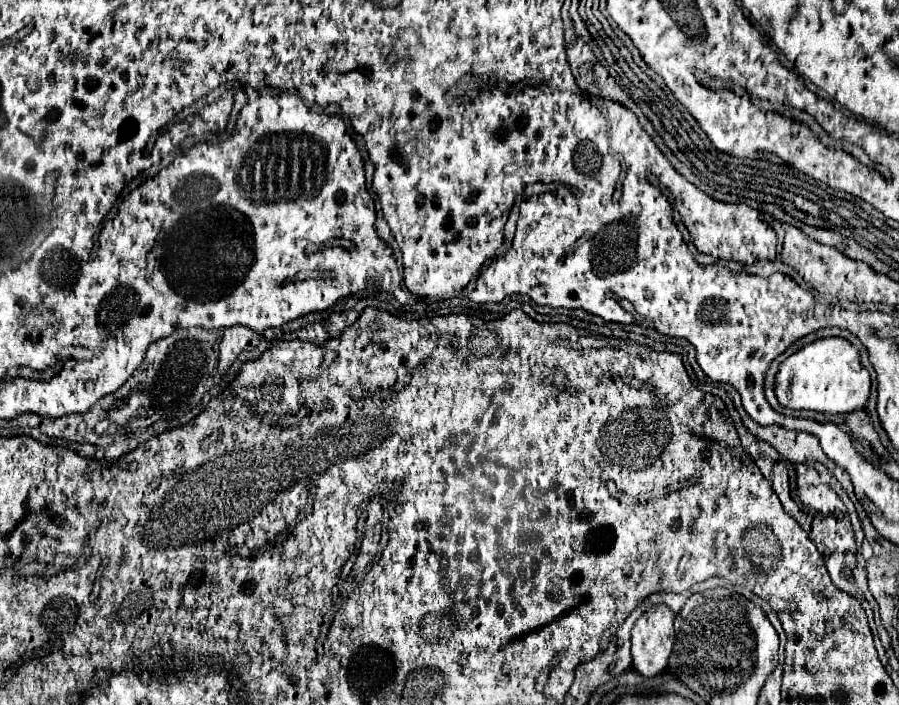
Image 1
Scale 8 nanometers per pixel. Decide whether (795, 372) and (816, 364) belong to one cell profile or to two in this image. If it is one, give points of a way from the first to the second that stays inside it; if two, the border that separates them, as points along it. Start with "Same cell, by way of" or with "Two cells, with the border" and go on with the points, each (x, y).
Same cell, by way of (805, 372)

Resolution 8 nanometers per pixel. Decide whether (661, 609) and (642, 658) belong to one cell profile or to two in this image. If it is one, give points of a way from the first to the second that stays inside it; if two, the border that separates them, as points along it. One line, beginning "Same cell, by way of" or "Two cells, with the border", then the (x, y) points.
Same cell, by way of (648, 656)

